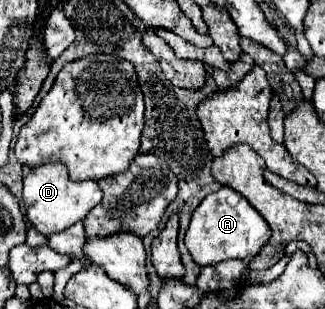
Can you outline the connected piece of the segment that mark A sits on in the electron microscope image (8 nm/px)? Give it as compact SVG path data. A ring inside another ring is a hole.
M223 185L217 193L207 195L193 211L193 217L185 235L185 245L191 257L195 259L195 263L205 267L227 259L251 261L263 249L269 237L271 237L271 229L267 221L251 207L251 203L245 197L241 197L231 187Z

